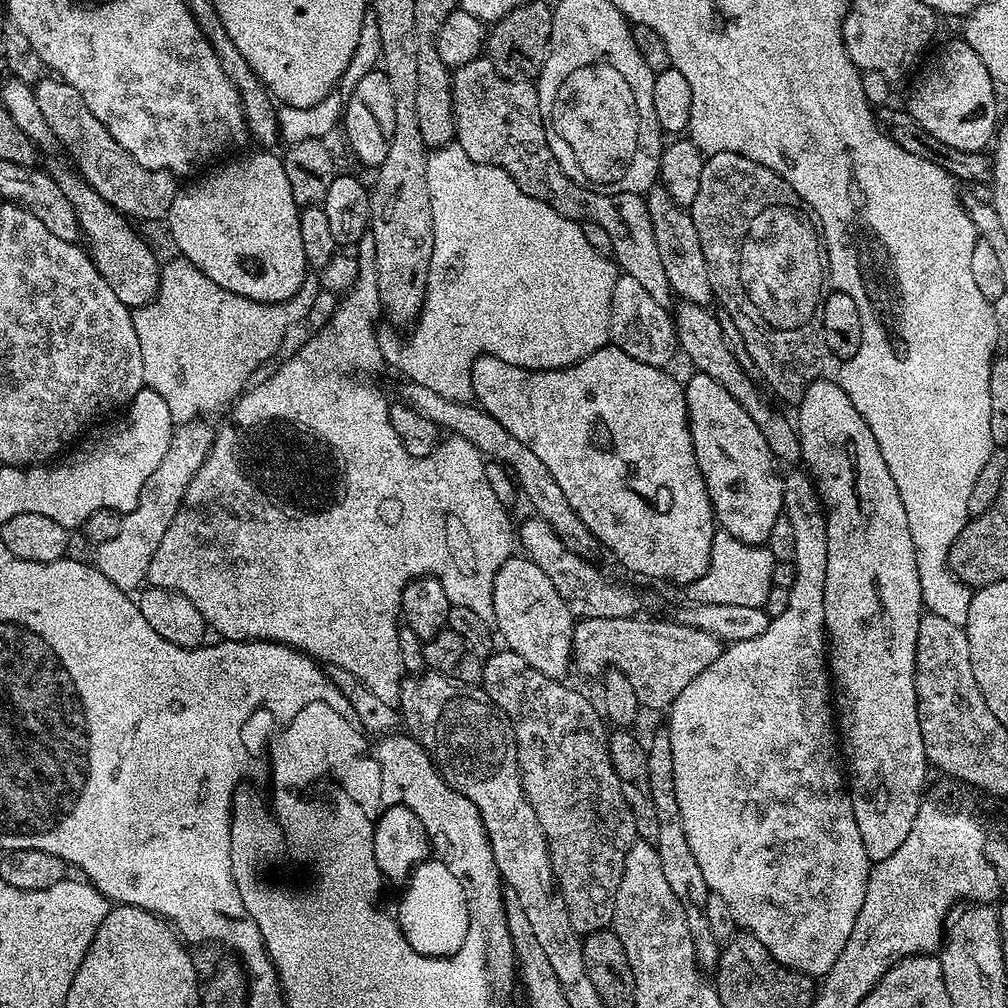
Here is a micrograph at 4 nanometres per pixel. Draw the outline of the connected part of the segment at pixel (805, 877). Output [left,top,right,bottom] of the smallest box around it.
[666,487,870,978]

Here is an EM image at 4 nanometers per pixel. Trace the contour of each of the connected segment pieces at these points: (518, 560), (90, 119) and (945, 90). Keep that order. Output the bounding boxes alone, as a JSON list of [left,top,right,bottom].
[[493,554,574,680],[34,74,178,221],[906,38,998,153]]

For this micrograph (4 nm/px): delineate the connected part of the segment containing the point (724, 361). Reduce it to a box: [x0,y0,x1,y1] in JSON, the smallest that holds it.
[675,302,801,461]

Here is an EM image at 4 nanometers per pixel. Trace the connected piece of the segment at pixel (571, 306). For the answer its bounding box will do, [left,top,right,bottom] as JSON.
[378,142,618,404]

